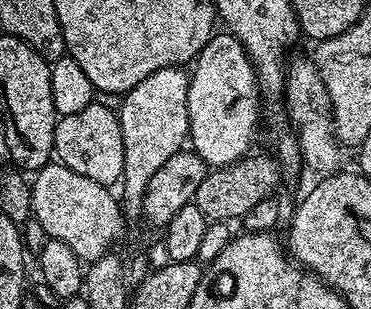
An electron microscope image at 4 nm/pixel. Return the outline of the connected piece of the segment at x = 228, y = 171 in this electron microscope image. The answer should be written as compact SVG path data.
M251 152L238 162L213 167L204 176L204 180L200 180L200 188L196 188L193 205L198 206L210 222L240 220L244 212L249 212L258 201L271 197L278 181L283 181L283 178L282 168L273 157Z

